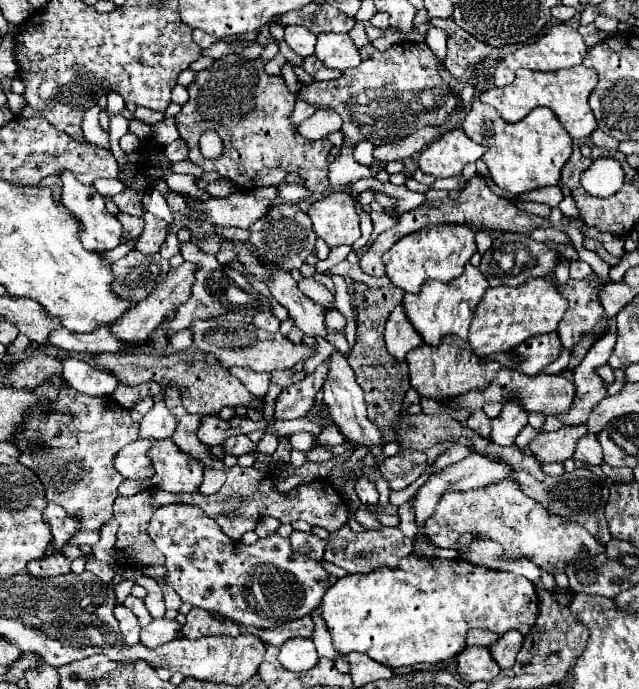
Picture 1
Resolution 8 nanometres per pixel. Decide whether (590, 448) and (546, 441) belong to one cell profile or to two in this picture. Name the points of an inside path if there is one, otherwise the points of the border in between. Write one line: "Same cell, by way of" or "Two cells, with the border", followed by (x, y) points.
Two cells, with the border (572, 458), (574, 451), (577, 449), (577, 444), (579, 443), (579, 440), (583, 436), (585, 436), (585, 434), (588, 433)

